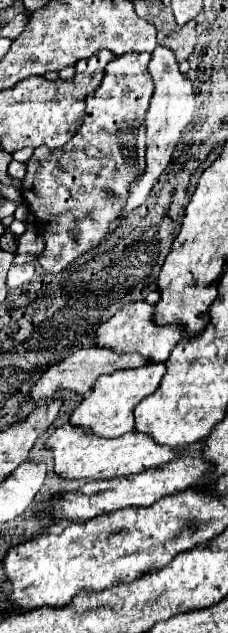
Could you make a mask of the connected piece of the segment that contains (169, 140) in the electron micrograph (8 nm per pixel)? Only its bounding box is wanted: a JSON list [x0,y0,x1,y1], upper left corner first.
[120,45,196,219]

